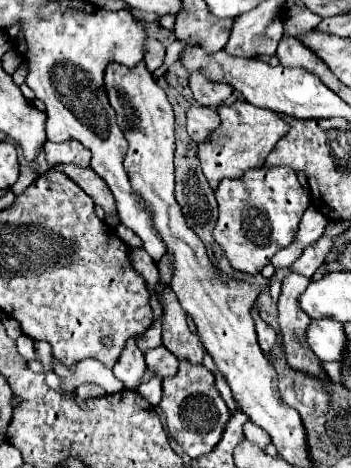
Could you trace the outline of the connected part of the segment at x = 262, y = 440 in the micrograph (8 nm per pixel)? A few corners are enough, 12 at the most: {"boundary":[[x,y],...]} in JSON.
{"boundary":[[246,421],[244,435],[262,451],[272,443],[262,427]]}

